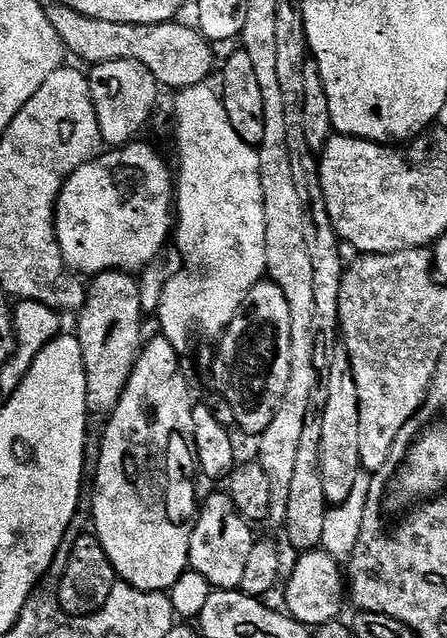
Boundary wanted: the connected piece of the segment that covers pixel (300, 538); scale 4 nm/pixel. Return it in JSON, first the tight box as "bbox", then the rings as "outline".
{"bbox":[285,384,329,554],"outline":[[[316,384],[311,395],[311,413],[307,415],[305,430],[301,430],[301,446],[297,446],[297,459],[293,479],[289,482],[289,506],[285,533],[287,540],[302,554],[318,549],[325,534],[325,518],[329,507],[325,489],[321,487],[321,418],[327,401],[327,385]]]}

